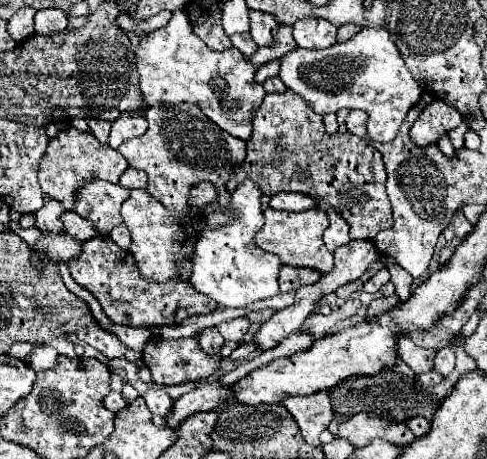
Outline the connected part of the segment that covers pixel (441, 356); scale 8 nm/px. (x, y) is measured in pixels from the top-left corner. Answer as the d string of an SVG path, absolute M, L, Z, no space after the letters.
M448 345L448 347L444 347L444 349L438 351L436 361L434 361L434 363L436 363L434 369L446 377L448 373L454 371L454 359L456 359L456 357L454 357L454 349Z

